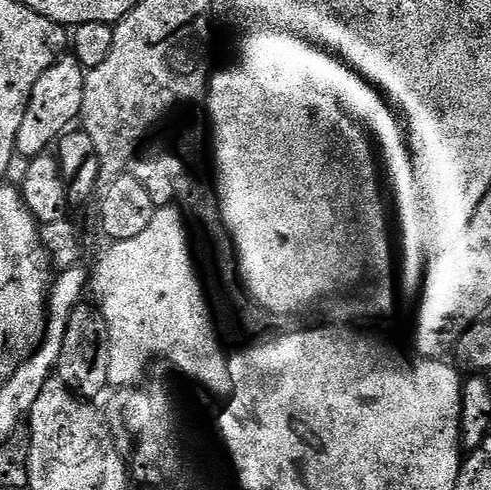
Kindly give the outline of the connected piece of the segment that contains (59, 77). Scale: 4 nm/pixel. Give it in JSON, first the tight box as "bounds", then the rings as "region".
{"bounds":[17,56,85,159],"region":[[[65,56],[59,58],[50,68],[46,68],[46,72],[42,72],[42,76],[38,76],[38,84],[34,84],[34,92],[30,96],[28,107],[22,116],[21,127],[18,128],[17,155],[30,159],[35,158],[37,154],[45,153],[59,139],[60,135],[79,119],[85,73],[84,67],[78,64],[76,58]]]}

